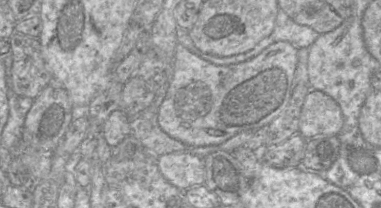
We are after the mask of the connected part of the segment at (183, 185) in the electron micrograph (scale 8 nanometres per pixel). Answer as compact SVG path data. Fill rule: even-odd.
M171 153L160 156L157 166L162 176L182 191L204 185L204 158L190 153Z

